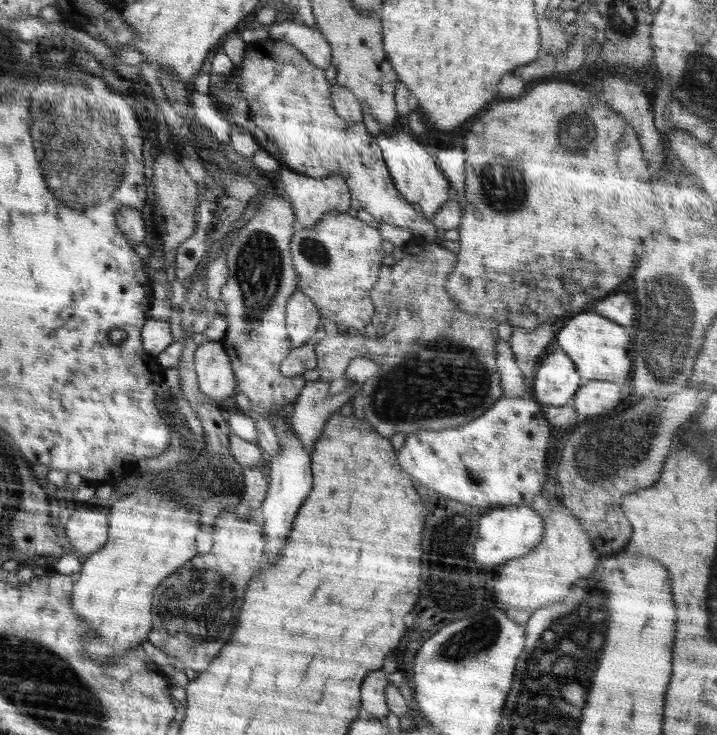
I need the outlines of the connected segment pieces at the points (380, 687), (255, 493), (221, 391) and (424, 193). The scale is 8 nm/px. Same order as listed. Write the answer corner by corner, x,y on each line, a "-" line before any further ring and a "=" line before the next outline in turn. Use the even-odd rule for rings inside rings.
384,670
372,672
372,674
362,682
362,708
368,712
370,717
386,717
389,714
384,692
388,684
388,674
384,672
=
244,468
243,479
245,489
235,508
235,513
243,519
258,517
262,501
265,499
268,490
268,480
258,468
=
205,339
194,355
199,389
214,402
229,402
236,392
230,358
218,341
=
403,125
398,126
396,134
380,134
376,144
380,147
384,163
398,192
415,205
419,212
432,218
449,199
450,192
449,182
441,174
433,153
424,144
416,142

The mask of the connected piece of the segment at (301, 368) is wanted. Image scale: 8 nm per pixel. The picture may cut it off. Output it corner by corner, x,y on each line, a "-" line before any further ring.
318,328
318,332
314,333
314,336
306,341
306,344
291,348
290,352
286,355
286,358
282,360
279,366
279,371
284,376
303,375
306,371
315,369
317,367
317,356
315,355
315,342
320,339
324,339
326,331
322,328

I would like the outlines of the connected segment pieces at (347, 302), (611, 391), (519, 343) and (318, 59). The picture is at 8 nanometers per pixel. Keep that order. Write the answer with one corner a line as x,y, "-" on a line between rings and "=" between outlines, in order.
332,211
326,213
312,226
297,228
290,242
290,250
297,274
297,288
313,300
322,318
335,322
341,329
360,330
366,324
370,324
375,311
370,293
376,284
380,267
384,264
384,257
387,255
377,228
352,217
347,212
=
609,381
584,382
574,395
572,405
578,414
596,416
608,410
618,410
618,405
628,399
628,388
=
550,323
539,324
533,331
523,331
520,327
513,329
508,343
527,383
535,378
540,356
555,335
550,330
=
298,20
274,23
269,27
268,39
294,45
318,68
326,70
331,64
331,46
316,26
307,26

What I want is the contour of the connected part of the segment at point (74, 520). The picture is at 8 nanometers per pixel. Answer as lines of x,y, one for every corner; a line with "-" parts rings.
100,510
73,511
65,535
77,554
83,558
99,551
109,537
109,523
104,512

